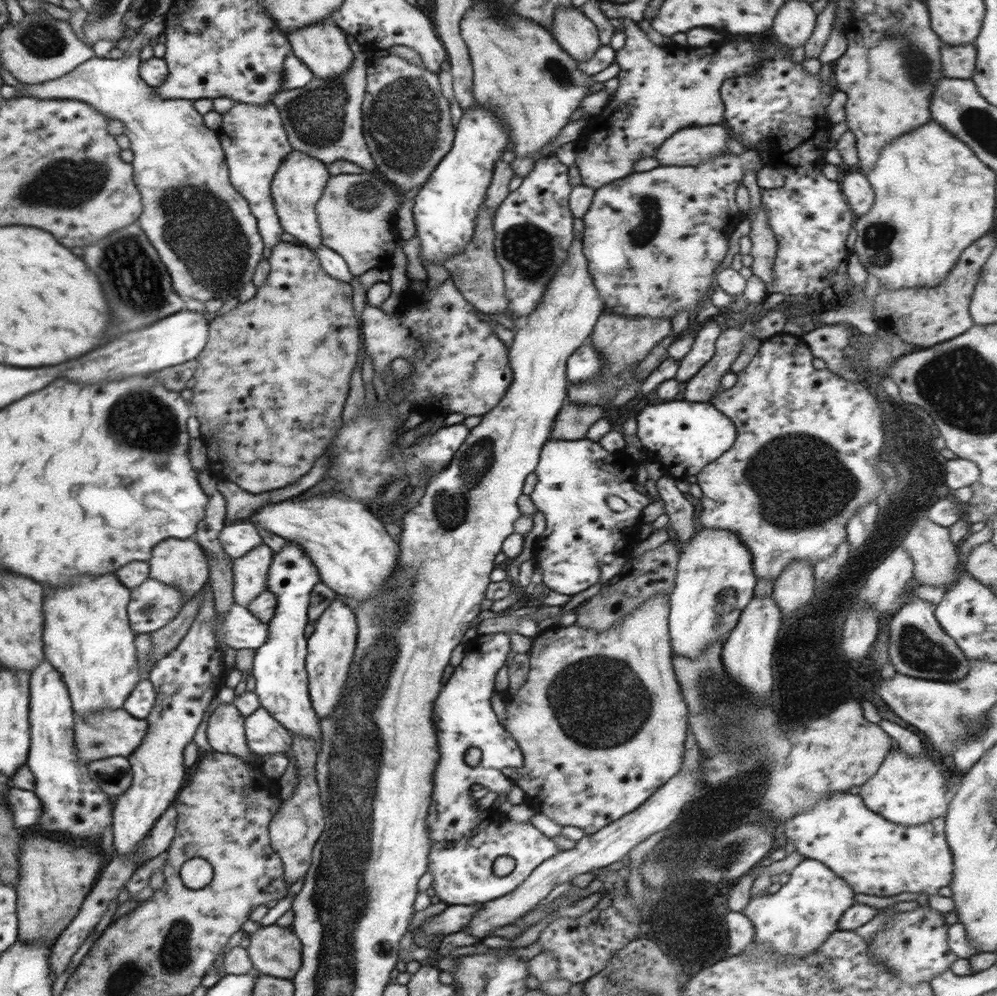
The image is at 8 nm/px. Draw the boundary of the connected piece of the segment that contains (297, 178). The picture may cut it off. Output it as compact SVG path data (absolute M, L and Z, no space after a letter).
M293 150L283 158L271 182L272 198L282 230L292 234L298 240L298 244L304 244L308 248L322 245L322 233L315 206L330 177L327 165L323 162L305 152Z

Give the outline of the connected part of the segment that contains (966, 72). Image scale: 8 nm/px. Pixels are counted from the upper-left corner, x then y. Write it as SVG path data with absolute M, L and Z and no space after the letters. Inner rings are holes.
M973 43L941 48L942 76L970 79L976 68L977 50Z

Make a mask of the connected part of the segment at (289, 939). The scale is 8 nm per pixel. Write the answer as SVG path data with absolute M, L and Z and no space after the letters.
M276 924L262 926L256 933L249 935L250 946L247 948L253 968L262 975L292 979L301 967L301 940L290 927L280 927Z

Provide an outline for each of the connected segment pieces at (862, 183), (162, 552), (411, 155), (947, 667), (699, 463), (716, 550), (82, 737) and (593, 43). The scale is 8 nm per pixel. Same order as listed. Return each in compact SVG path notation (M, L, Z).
M864 172L848 173L841 183L841 191L856 217L870 210L874 202L875 192Z
M171 538L160 541L152 549L150 560L147 560L147 563L149 564L149 578L178 587L183 592L183 604L209 582L209 566L205 551L196 541L190 539Z
M390 54L385 58L368 60L365 91L366 96L361 106L363 133L376 168L402 195L412 188L422 186L436 165L450 152L455 137L450 101L441 91L439 75L426 67L411 64L396 54Z
M913 596L911 602L902 605L889 620L889 657L896 672L904 676L920 677L924 680L954 682L961 679L969 669L969 660L956 641L940 626L935 617L937 605Z
M664 400L664 403L649 402L638 415L637 437L641 447L659 456L664 475L685 478L697 475L707 464L719 459L736 440L736 425L711 402L693 403L690 400Z
M700 530L685 545L679 546L679 561L675 585L669 594L669 633L674 655L695 659L705 648L718 639L724 639L736 626L740 613L755 594L757 576L754 574L752 553L732 531Z
M123 708L96 711L95 714L88 715L86 718L82 715L74 715L74 746L76 746L78 757L86 764L114 756L122 756L128 759L132 756L132 752L140 747L148 734L148 721L137 719Z
M558 7L548 28L555 41L576 61L587 61L596 56L603 44L597 26L580 8Z

